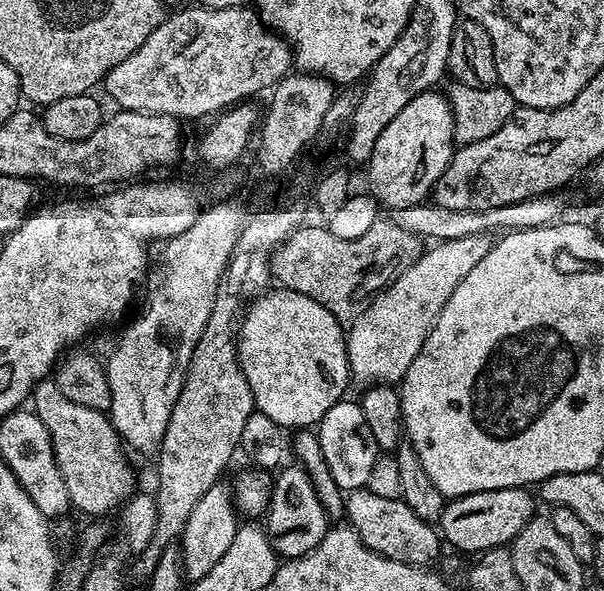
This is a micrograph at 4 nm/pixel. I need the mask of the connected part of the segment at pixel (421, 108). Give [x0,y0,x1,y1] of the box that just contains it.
[368,89,454,207]

